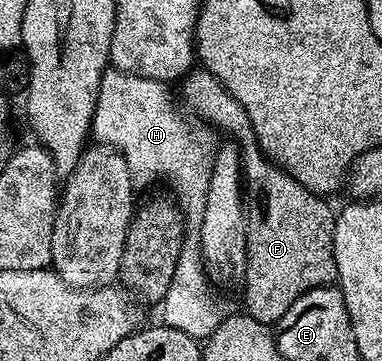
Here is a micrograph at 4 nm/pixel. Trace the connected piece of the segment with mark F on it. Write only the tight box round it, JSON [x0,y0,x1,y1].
[182,69,337,325]

